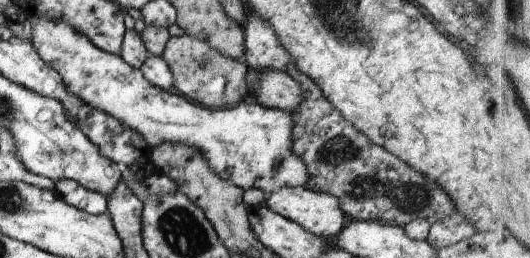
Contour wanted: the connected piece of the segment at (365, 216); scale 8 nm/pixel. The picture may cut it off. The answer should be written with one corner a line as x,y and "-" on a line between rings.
296,66
289,67
287,74
302,92
302,101
290,115
294,122
293,152
305,163
308,172
305,187
332,194
348,220
376,220
404,226
422,218
432,224
453,212
448,194
438,184
385,148
374,145
341,116
306,74

